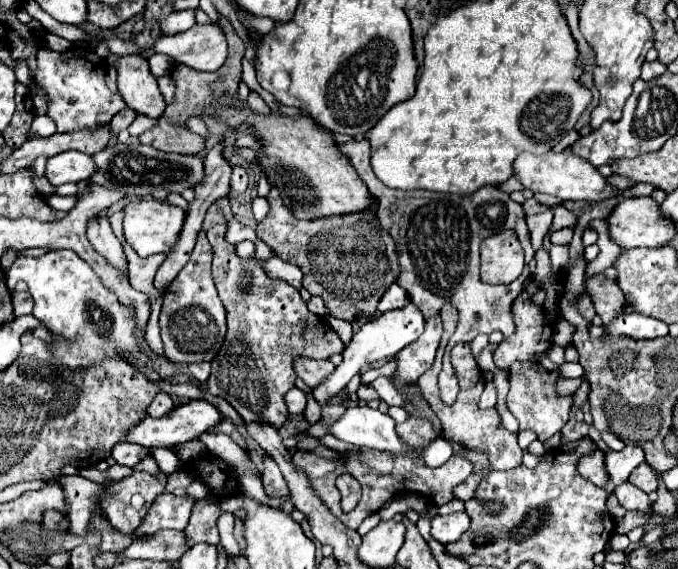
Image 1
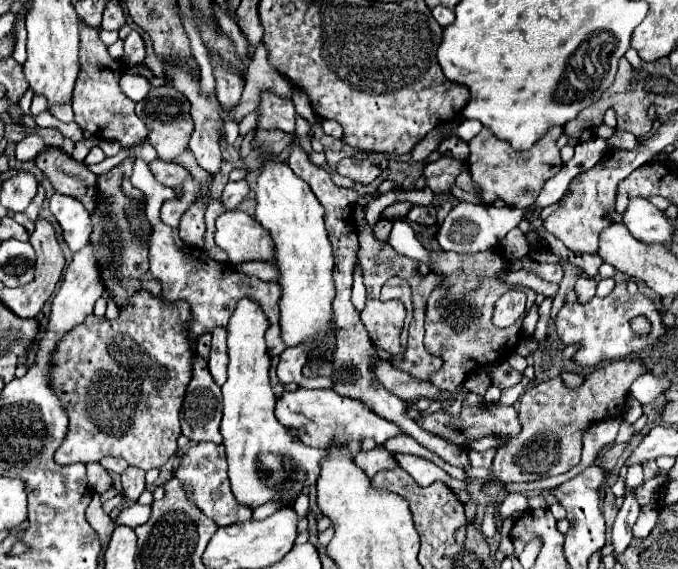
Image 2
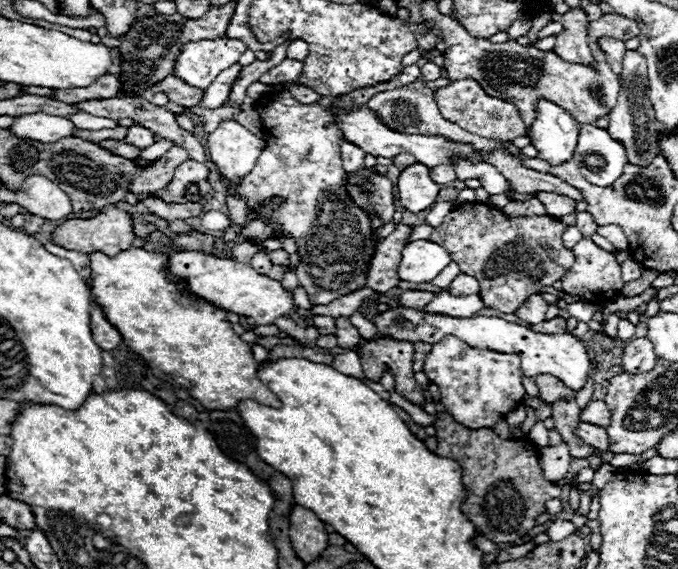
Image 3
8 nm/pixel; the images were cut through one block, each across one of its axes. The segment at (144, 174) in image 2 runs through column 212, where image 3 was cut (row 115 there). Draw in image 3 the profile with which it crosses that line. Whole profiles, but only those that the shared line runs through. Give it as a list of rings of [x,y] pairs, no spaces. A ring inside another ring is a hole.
[[[288,92],[260,98],[254,110],[262,120],[266,148],[252,172],[242,178],[240,196],[252,206],[274,194],[286,198],[286,204],[274,212],[274,218],[298,244],[302,260],[296,266],[296,274],[312,306],[330,304],[344,294],[364,288],[376,240],[368,216],[344,192],[340,130],[324,108],[302,104]]]

